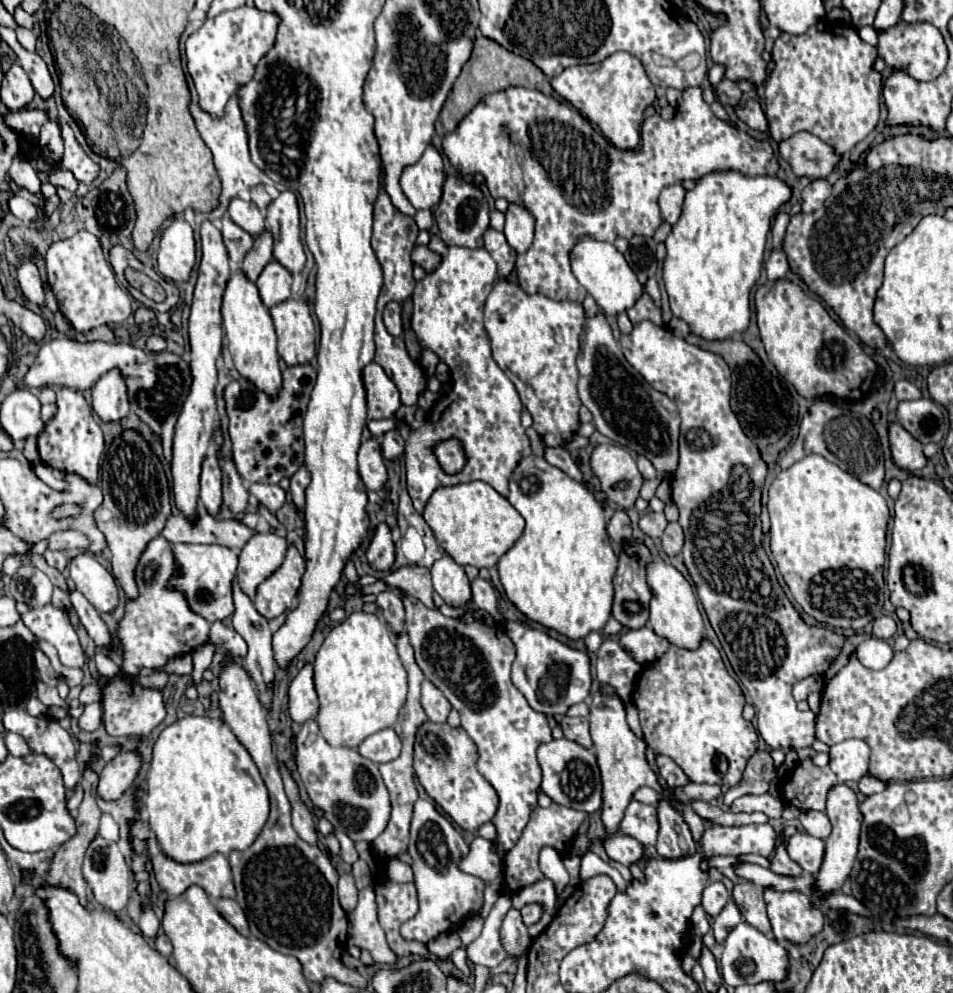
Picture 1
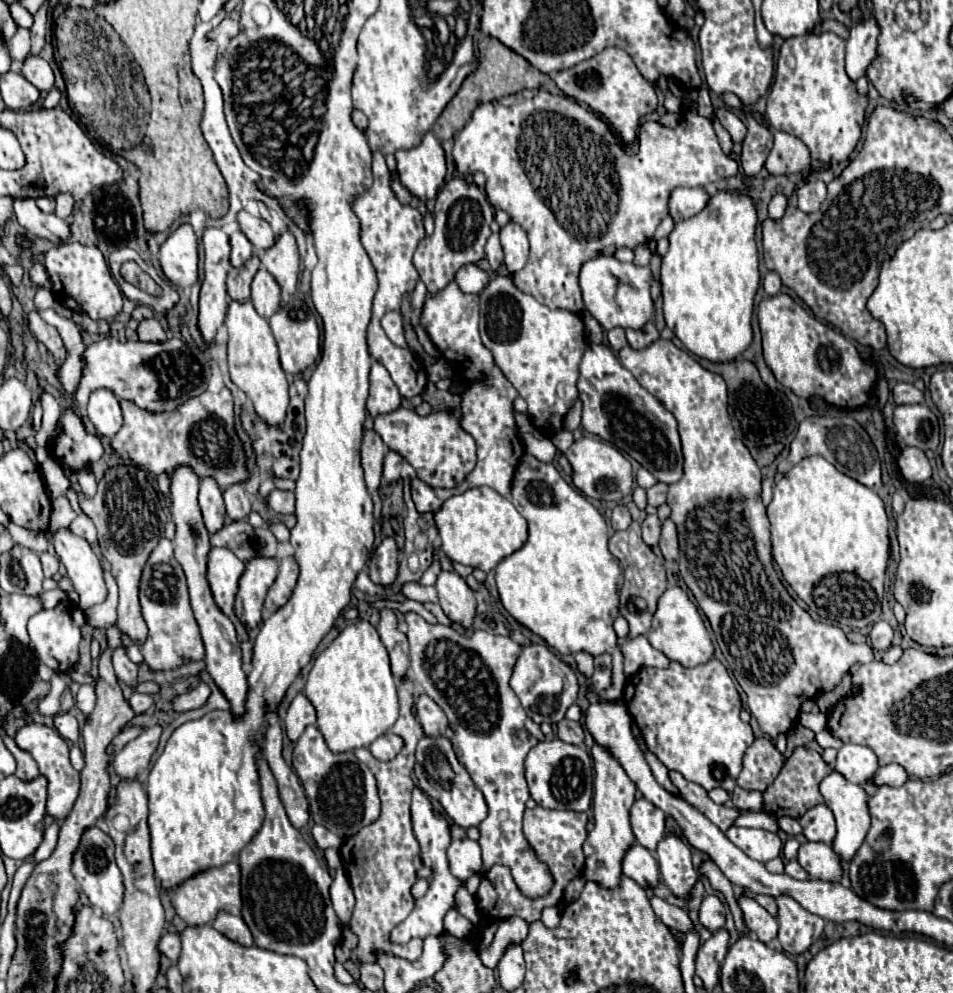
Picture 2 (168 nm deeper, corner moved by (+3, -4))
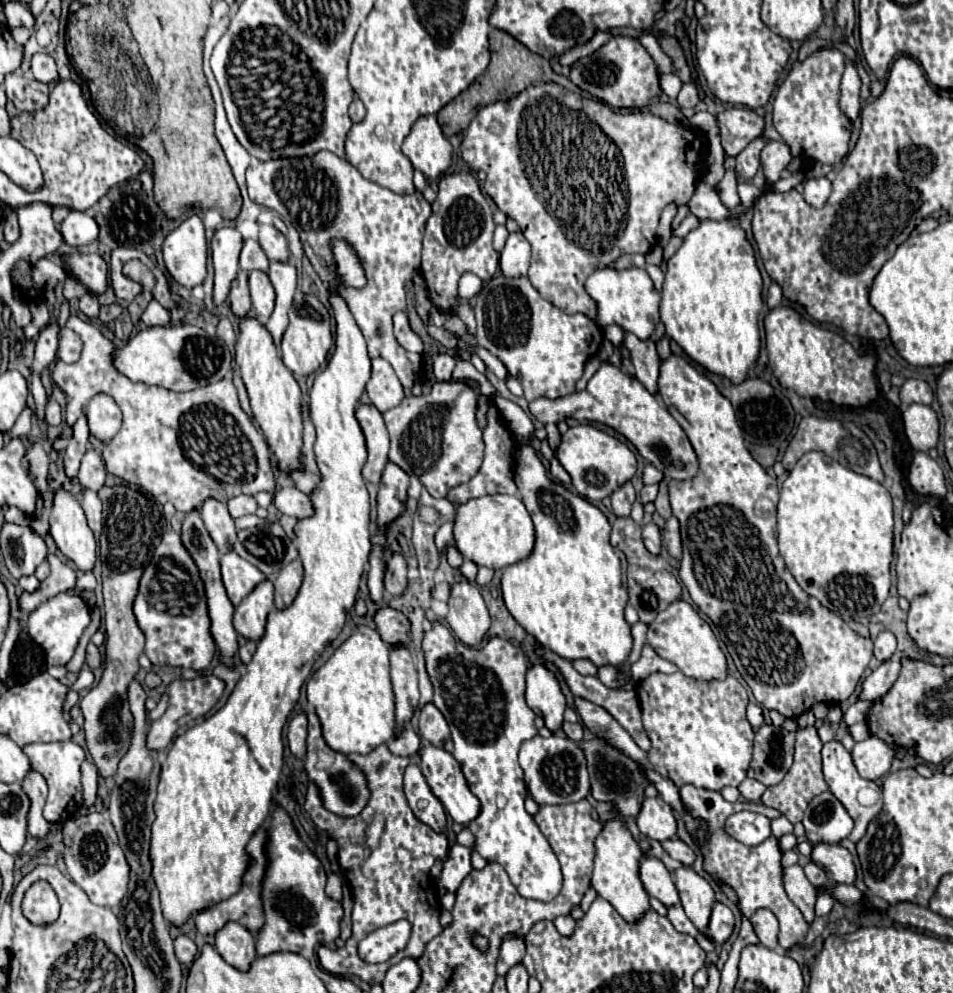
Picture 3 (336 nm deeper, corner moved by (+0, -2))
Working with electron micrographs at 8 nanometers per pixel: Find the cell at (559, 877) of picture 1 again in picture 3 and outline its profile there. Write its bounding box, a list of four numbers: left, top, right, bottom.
[423,622,561,902]

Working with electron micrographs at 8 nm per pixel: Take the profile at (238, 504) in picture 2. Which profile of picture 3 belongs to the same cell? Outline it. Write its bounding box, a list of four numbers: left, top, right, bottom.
[227,496,257,518]

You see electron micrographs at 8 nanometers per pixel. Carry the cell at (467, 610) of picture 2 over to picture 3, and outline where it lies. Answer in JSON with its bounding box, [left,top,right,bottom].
[447,582,491,646]

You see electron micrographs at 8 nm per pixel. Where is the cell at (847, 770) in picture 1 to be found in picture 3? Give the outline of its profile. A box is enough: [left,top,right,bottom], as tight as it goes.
[851,736,895,780]

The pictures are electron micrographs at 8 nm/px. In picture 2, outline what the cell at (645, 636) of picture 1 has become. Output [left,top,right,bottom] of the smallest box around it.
[620,636,670,676]

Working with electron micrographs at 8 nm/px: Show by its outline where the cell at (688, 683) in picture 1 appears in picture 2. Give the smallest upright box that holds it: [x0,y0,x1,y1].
[622,658,754,792]

